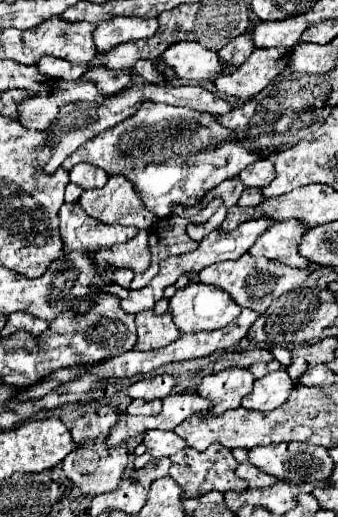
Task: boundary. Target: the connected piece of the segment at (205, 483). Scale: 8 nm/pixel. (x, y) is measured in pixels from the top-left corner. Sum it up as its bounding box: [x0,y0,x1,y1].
[169,445,247,497]

